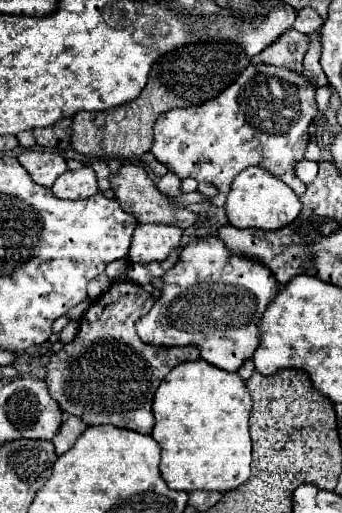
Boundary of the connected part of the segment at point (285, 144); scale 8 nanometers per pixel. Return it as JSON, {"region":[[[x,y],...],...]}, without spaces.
{"region":[[[247,65],[243,73],[237,77],[235,83],[231,83],[223,93],[213,97],[211,101],[203,105],[193,107],[175,107],[155,121],[155,141],[151,147],[151,153],[159,163],[167,167],[167,171],[175,173],[177,177],[193,177],[197,183],[211,183],[217,187],[217,195],[209,199],[211,205],[223,207],[225,197],[231,189],[231,181],[237,173],[247,169],[249,165],[267,169],[271,175],[281,179],[285,185],[289,185],[297,195],[305,193],[303,181],[295,177],[295,165],[299,159],[303,159],[305,147],[309,143],[309,125],[319,113],[317,101],[315,101],[315,87],[301,75],[285,67],[273,67],[273,65]]]}

